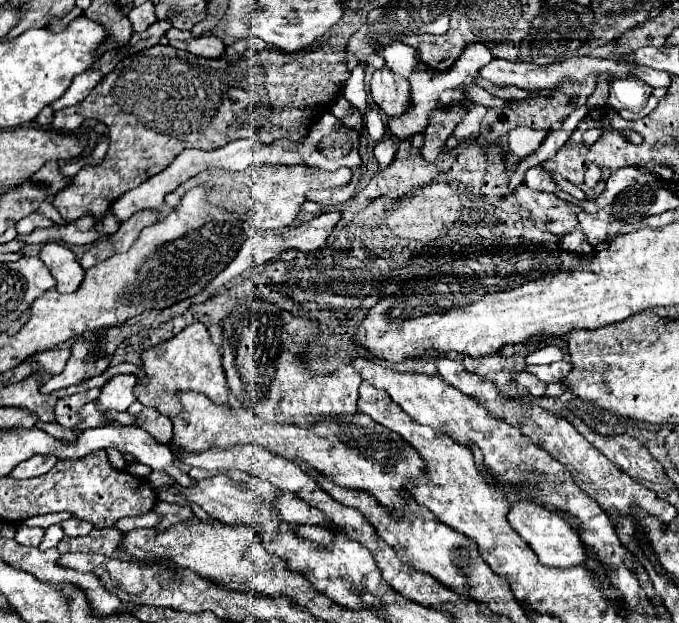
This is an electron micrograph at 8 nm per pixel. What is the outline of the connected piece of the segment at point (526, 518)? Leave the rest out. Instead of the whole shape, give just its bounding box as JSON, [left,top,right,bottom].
[507,501,585,567]

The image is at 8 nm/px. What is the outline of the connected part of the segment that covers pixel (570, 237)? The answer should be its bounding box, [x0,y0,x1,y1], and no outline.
[559,231,593,253]

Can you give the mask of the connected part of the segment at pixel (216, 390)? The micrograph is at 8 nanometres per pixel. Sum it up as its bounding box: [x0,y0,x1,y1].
[135,321,229,417]

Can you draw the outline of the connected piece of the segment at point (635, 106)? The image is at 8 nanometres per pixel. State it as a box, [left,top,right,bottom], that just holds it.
[609,77,653,111]

